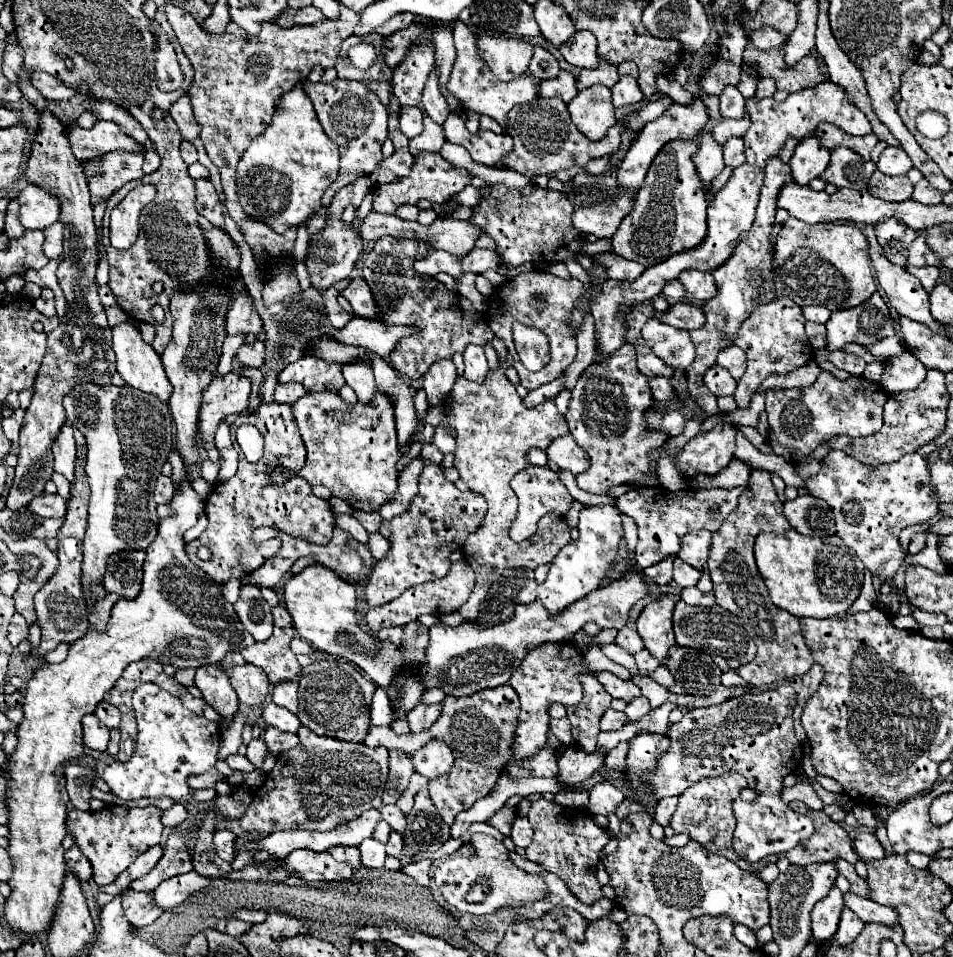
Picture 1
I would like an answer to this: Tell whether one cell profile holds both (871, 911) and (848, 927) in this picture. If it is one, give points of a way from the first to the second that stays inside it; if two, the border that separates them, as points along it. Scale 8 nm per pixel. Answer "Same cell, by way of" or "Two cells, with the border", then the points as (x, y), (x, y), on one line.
Two cells, with the border (844, 905), (848, 906), (866, 923)

